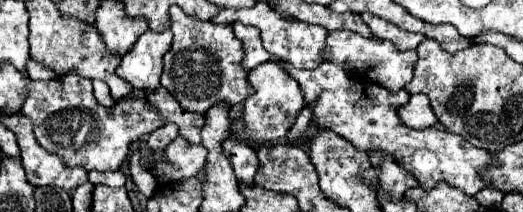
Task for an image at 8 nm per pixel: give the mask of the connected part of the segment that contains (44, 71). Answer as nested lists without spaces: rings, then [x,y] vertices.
[[[30,59],[28,65],[26,65],[26,71],[28,71],[28,77],[34,79],[34,81],[50,81],[54,79],[54,71],[50,71],[46,65]]]

